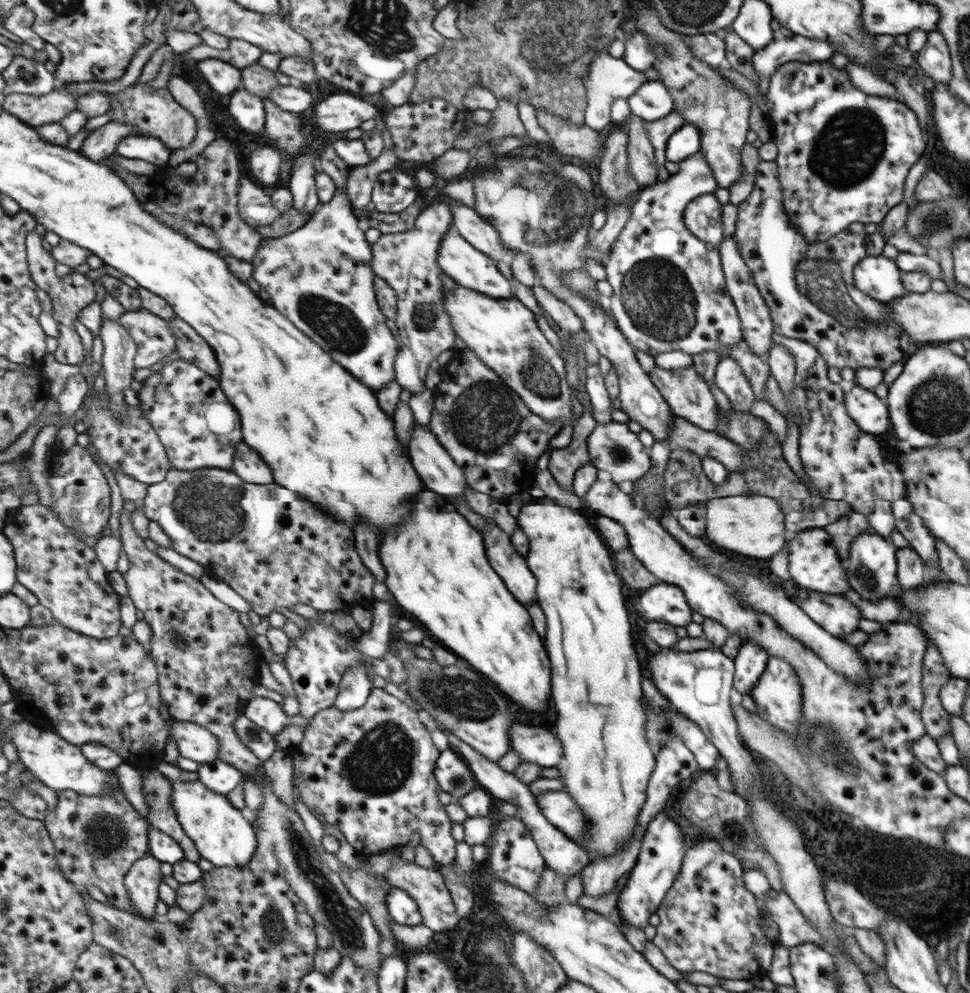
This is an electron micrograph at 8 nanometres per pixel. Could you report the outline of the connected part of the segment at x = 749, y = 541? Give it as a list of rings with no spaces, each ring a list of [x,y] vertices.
[[[761,495],[728,496],[702,504],[707,517],[705,535],[710,545],[721,552],[730,550],[752,558],[770,558],[788,542],[790,536],[785,525],[785,511],[773,498]]]

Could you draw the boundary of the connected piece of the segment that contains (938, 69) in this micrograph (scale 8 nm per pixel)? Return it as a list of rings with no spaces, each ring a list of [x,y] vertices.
[[[939,31],[927,34],[926,45],[914,55],[927,76],[937,84],[947,84],[952,78],[953,65],[944,36]]]

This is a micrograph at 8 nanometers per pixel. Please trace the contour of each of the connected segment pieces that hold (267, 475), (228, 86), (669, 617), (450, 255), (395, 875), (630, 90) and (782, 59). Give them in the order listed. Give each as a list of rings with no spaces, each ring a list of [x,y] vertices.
[[[243,441],[238,444],[237,459],[234,471],[245,480],[245,482],[258,485],[276,483],[274,470],[266,464],[264,457],[260,456],[255,448]]]
[[[210,58],[199,63],[199,72],[212,90],[224,96],[233,95],[240,90],[244,71],[226,60]]]
[[[659,582],[647,588],[641,596],[633,599],[632,606],[640,618],[646,622],[660,620],[660,622],[668,622],[674,626],[686,626],[692,620],[692,606],[686,601],[685,593],[681,588],[668,583]]]
[[[456,229],[450,230],[446,234],[446,239],[442,240],[438,256],[440,256],[442,271],[446,273],[446,276],[450,276],[454,282],[460,284],[460,286],[472,288],[476,292],[482,292],[484,296],[498,299],[506,300],[515,297],[515,294],[512,293],[510,281],[500,273],[496,262],[491,260],[489,256],[486,256],[486,253],[474,248],[465,237],[460,236]]]
[[[397,857],[393,861],[392,867],[384,875],[391,887],[406,891],[416,901],[421,912],[422,923],[428,928],[431,928],[434,932],[442,932],[456,927],[460,917],[439,869],[422,868],[421,865],[415,862],[406,862],[401,857]]]
[[[608,52],[600,53],[591,63],[590,74],[586,76],[586,87],[588,87],[589,107],[586,108],[585,126],[598,133],[606,133],[612,124],[610,115],[610,105],[617,98],[627,99],[632,96],[646,82],[644,72],[638,71],[623,59],[614,59]]]
[[[794,34],[792,37],[775,39],[762,51],[755,52],[752,58],[754,76],[760,82],[762,78],[770,79],[774,70],[782,64],[799,61],[805,64],[829,61],[835,49],[825,41],[806,38]]]

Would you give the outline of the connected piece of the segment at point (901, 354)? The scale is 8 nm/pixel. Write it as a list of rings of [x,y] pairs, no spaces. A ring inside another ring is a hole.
[[[774,160],[764,161],[756,167],[753,191],[738,207],[734,239],[746,265],[751,269],[754,283],[764,297],[774,324],[774,333],[811,344],[826,361],[827,368],[882,368],[886,370],[904,361],[906,356],[918,350],[918,344],[908,333],[900,329],[886,313],[886,302],[866,295],[854,284],[854,270],[867,256],[870,256],[870,228],[864,223],[852,223],[838,236],[820,241],[806,241],[804,233],[788,221],[784,211],[782,185],[778,180],[779,172]]]

